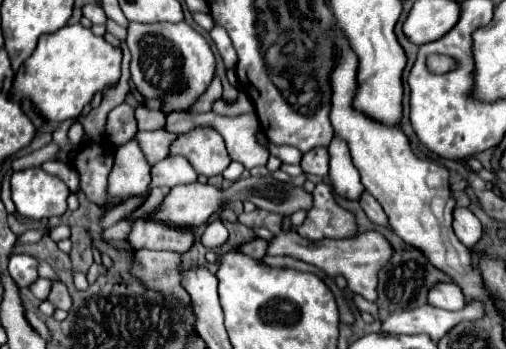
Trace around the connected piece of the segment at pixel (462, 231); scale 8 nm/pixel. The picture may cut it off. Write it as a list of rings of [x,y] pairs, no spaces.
[[[455,208],[453,210],[453,230],[455,230],[457,238],[467,248],[473,248],[483,234],[481,222],[477,220],[477,216],[469,208]]]

